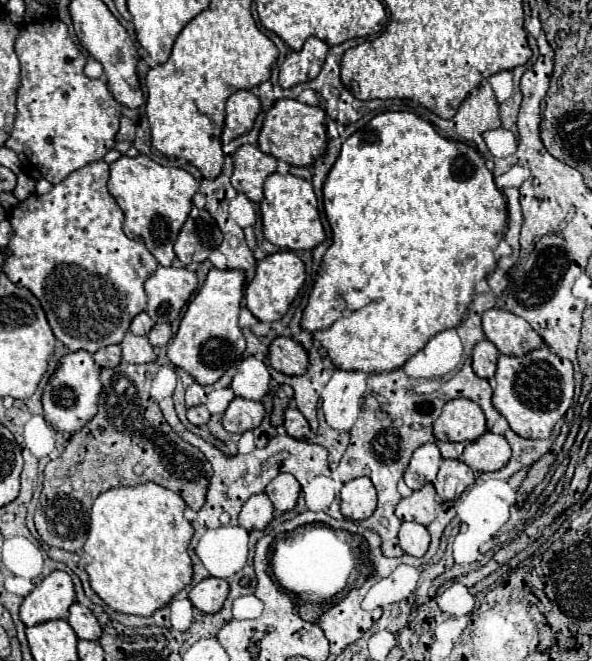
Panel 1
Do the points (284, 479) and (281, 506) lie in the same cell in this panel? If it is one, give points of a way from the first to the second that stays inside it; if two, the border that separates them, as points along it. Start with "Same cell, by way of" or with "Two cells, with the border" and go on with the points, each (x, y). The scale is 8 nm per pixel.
Same cell, by way of (286, 493)

